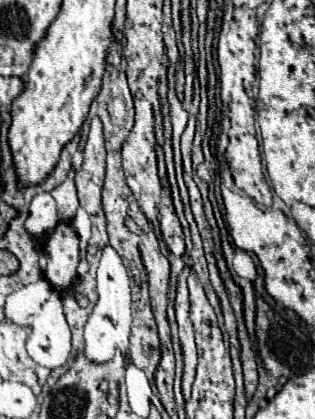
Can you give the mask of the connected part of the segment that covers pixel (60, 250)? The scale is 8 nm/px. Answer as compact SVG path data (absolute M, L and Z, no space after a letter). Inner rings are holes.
M59 222L55 230L45 238L43 242L43 252L45 252L45 278L61 292L69 290L73 284L73 278L77 276L77 264L79 264L79 236L75 234L73 226L69 222Z

